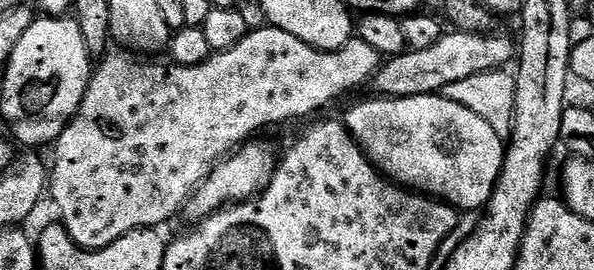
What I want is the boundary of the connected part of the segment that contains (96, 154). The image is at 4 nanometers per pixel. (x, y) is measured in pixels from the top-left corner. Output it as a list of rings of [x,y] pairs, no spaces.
[[[267,24],[263,30],[251,30],[240,44],[236,44],[227,50],[219,50],[211,53],[208,60],[199,66],[176,66],[165,64],[157,66],[154,60],[139,60],[130,52],[107,53],[101,59],[102,67],[95,69],[90,75],[90,83],[86,89],[84,100],[80,104],[77,114],[72,121],[64,128],[64,132],[53,143],[54,166],[48,170],[48,194],[54,197],[54,206],[58,209],[61,225],[66,228],[66,235],[72,239],[82,250],[99,250],[108,248],[120,236],[139,228],[162,228],[162,225],[181,211],[190,195],[201,186],[206,177],[214,170],[215,166],[223,158],[229,158],[237,151],[238,147],[251,141],[255,137],[257,130],[262,130],[265,126],[274,126],[277,122],[290,122],[293,118],[306,118],[309,114],[314,114],[317,110],[325,108],[329,102],[334,102],[345,90],[354,90],[357,86],[362,86],[371,81],[374,75],[382,67],[383,57],[376,52],[376,48],[371,48],[369,44],[364,44],[357,36],[350,37],[338,50],[317,50],[304,40],[296,40],[283,30],[277,30],[275,26]]]

